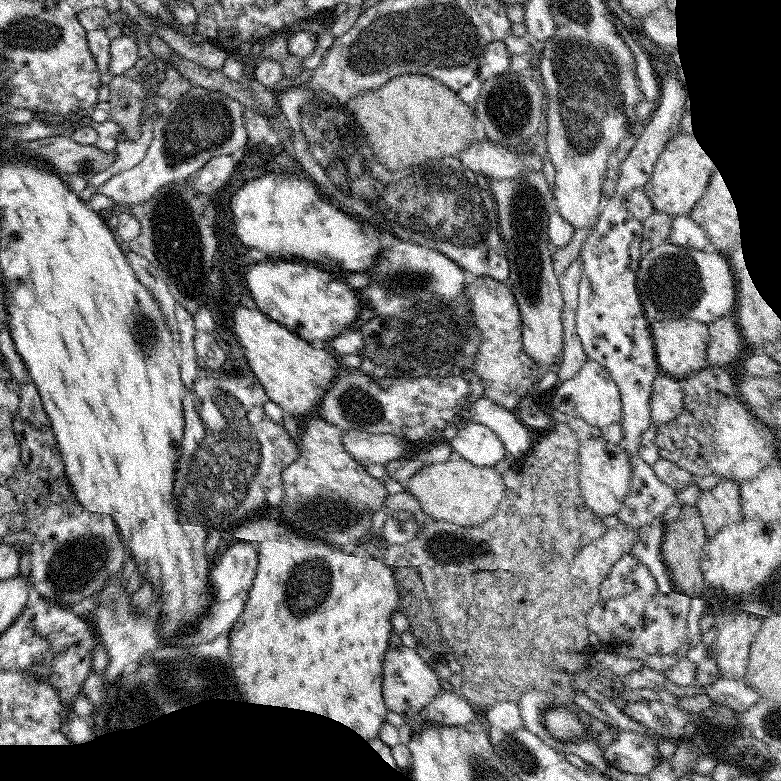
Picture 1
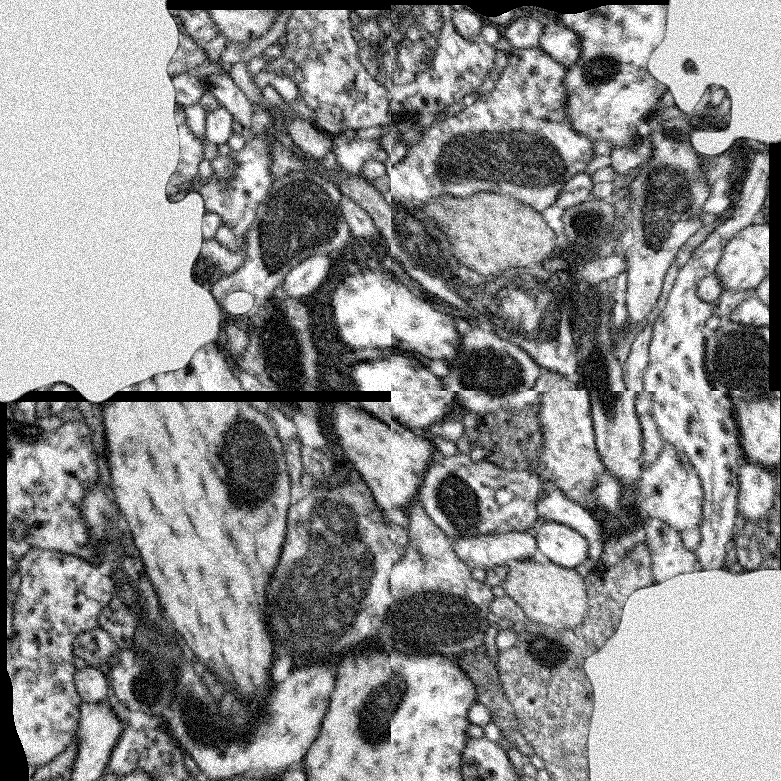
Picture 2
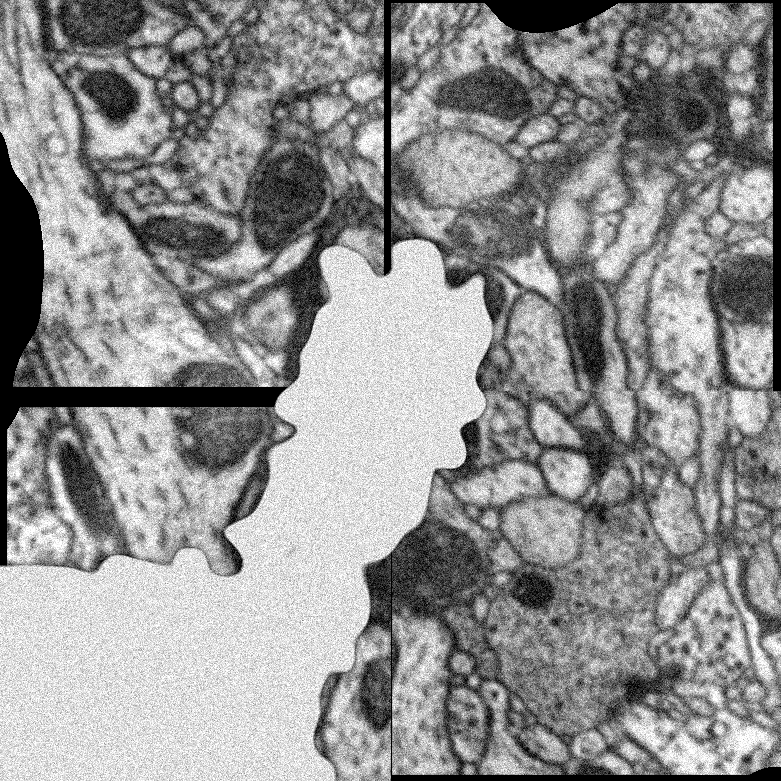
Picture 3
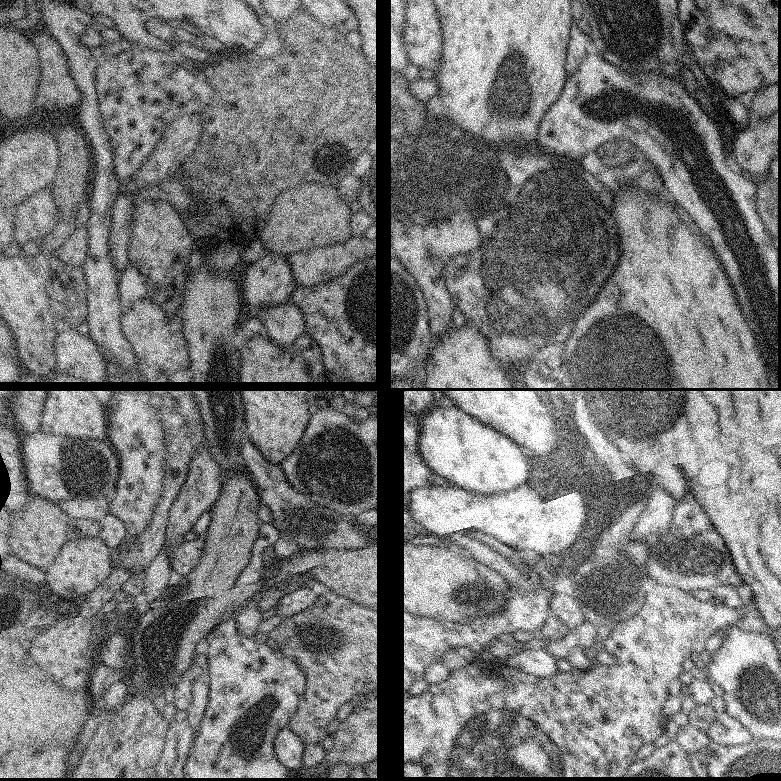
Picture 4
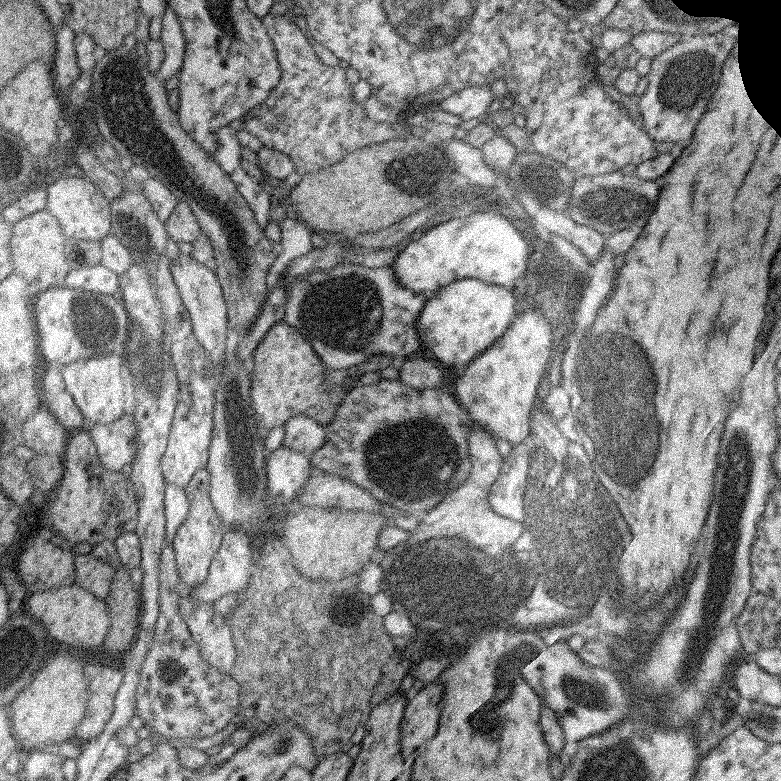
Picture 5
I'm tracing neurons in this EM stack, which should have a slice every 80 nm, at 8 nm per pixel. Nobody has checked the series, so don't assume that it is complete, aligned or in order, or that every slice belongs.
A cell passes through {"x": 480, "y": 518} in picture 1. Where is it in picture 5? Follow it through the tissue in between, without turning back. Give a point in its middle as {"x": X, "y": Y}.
{"x": 324, "y": 545}

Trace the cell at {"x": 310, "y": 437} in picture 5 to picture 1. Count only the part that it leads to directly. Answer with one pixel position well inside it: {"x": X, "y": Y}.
{"x": 519, "y": 441}

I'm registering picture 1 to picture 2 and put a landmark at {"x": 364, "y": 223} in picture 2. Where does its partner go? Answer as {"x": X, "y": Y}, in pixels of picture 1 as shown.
{"x": 256, "y": 126}

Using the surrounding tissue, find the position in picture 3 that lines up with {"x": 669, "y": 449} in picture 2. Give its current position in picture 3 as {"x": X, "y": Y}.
{"x": 656, "y": 380}

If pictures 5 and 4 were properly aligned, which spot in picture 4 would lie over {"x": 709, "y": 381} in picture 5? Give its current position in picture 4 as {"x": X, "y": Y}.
{"x": 753, "y": 406}

